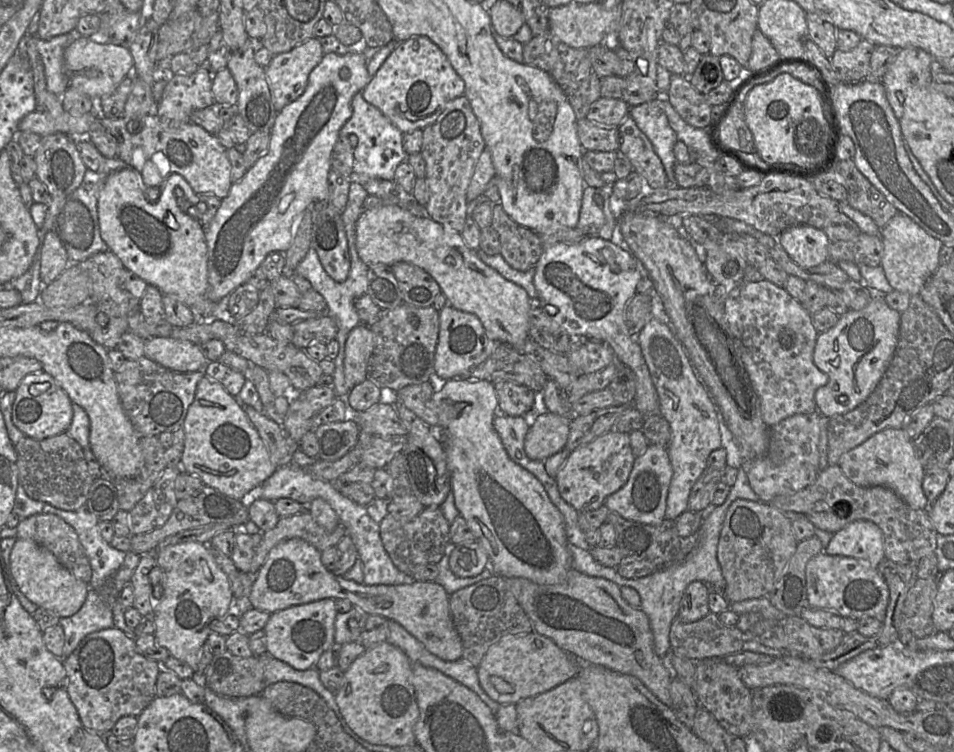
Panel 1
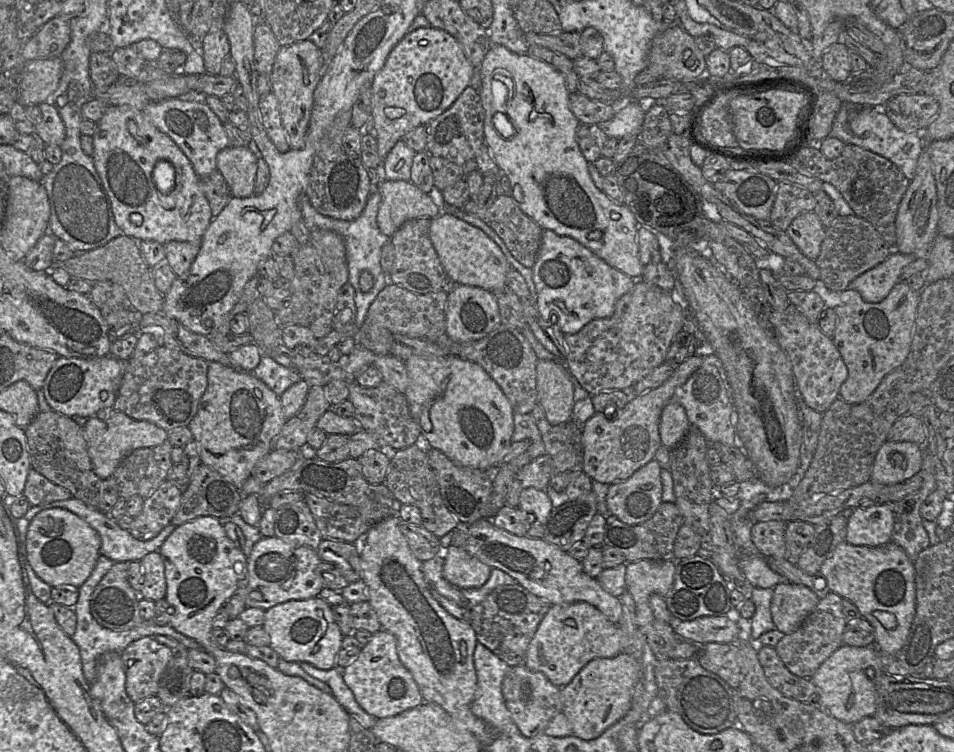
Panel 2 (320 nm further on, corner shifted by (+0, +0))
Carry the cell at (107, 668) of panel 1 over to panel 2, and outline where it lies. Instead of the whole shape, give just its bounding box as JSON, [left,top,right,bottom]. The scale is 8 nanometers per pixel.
[121,636,173,703]

